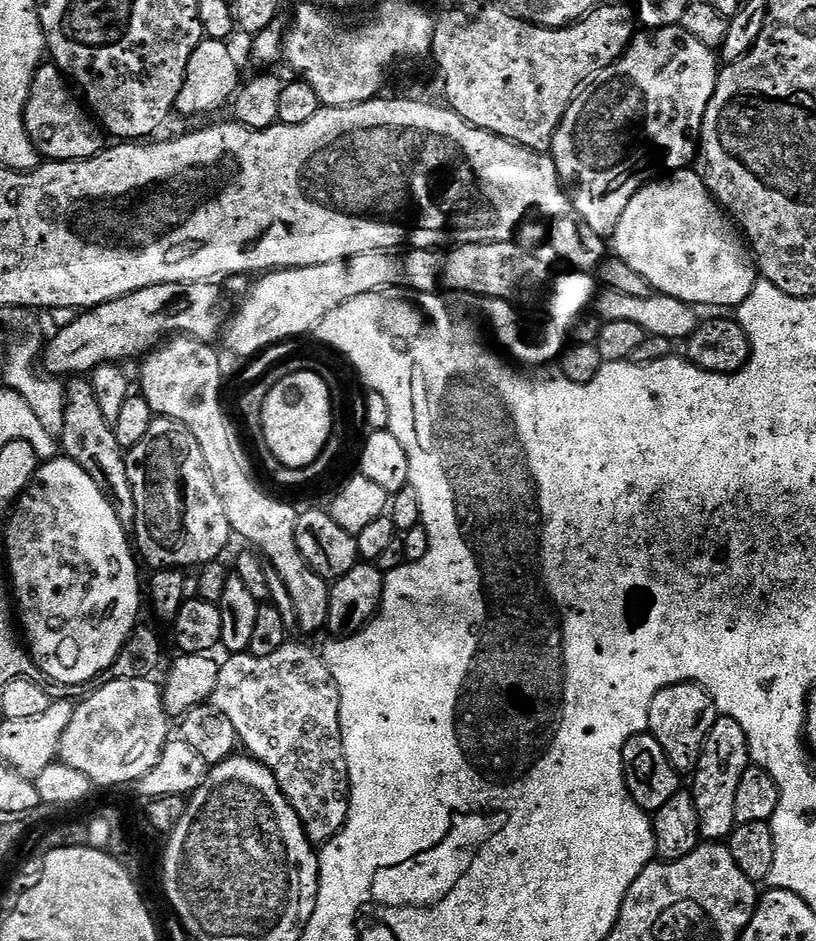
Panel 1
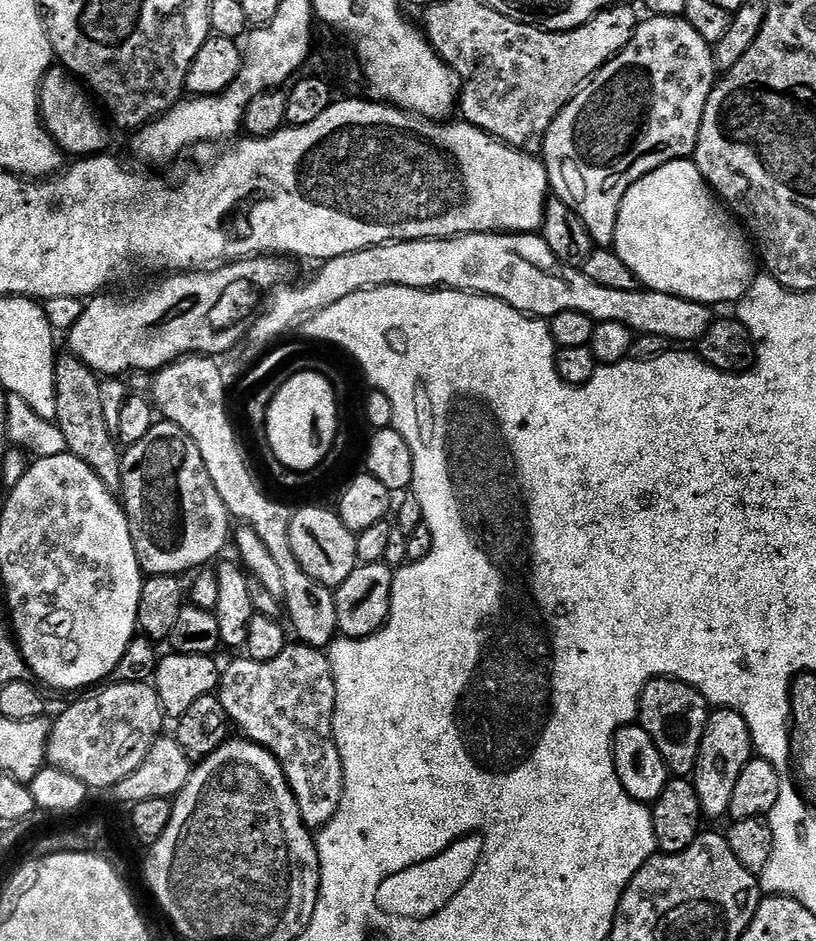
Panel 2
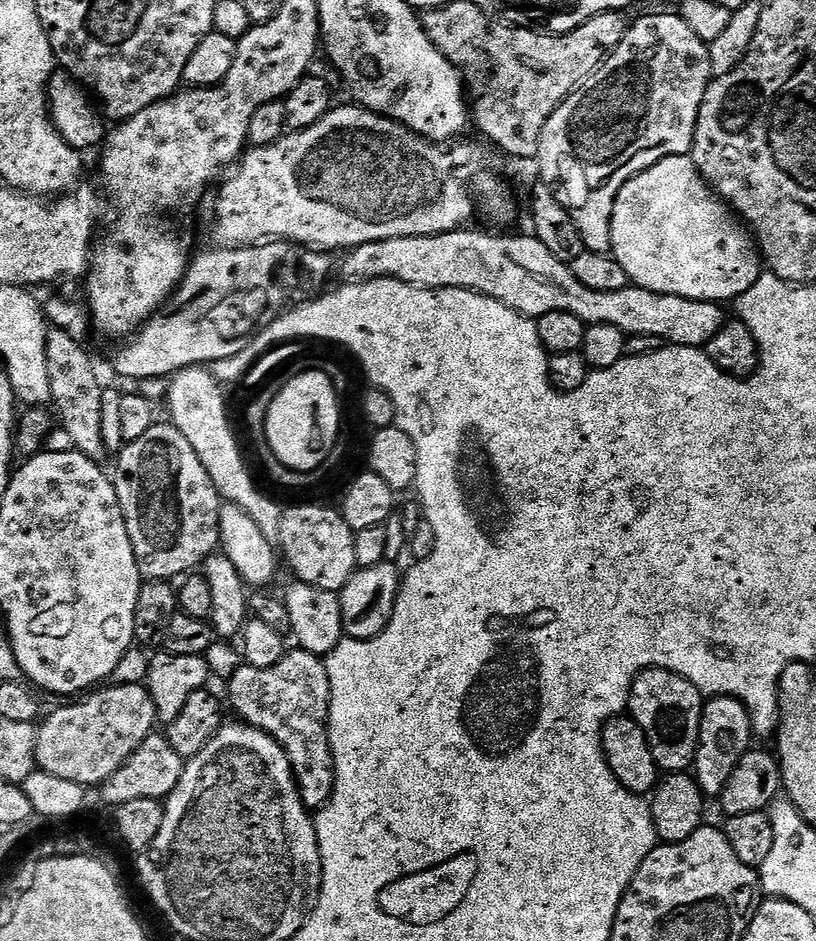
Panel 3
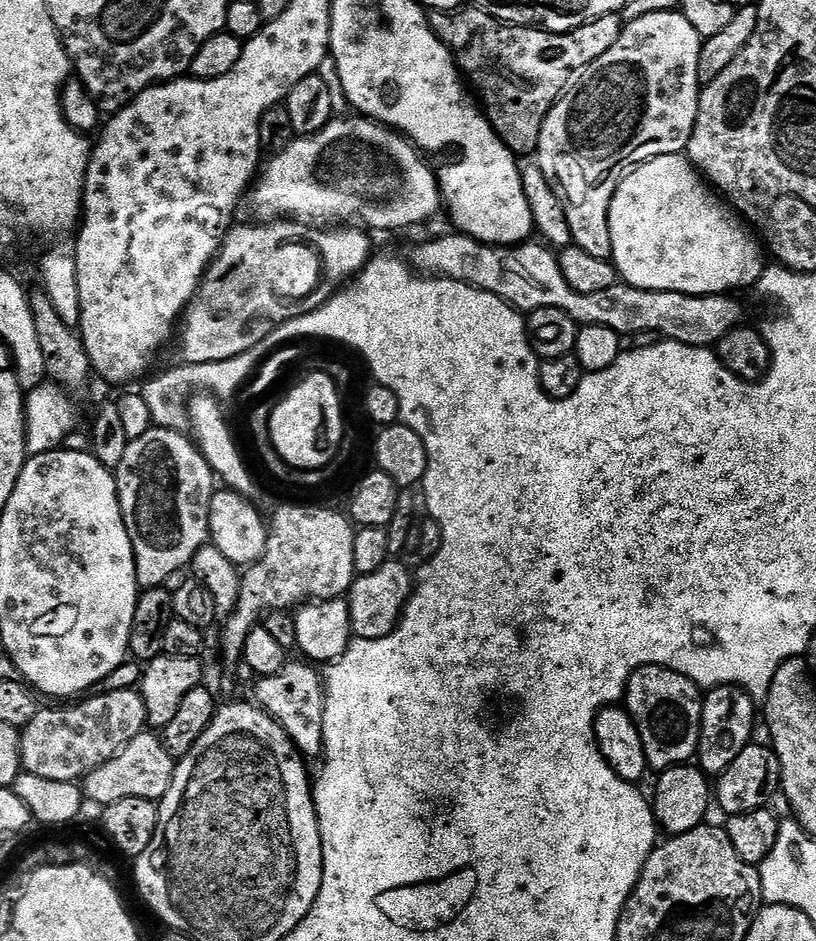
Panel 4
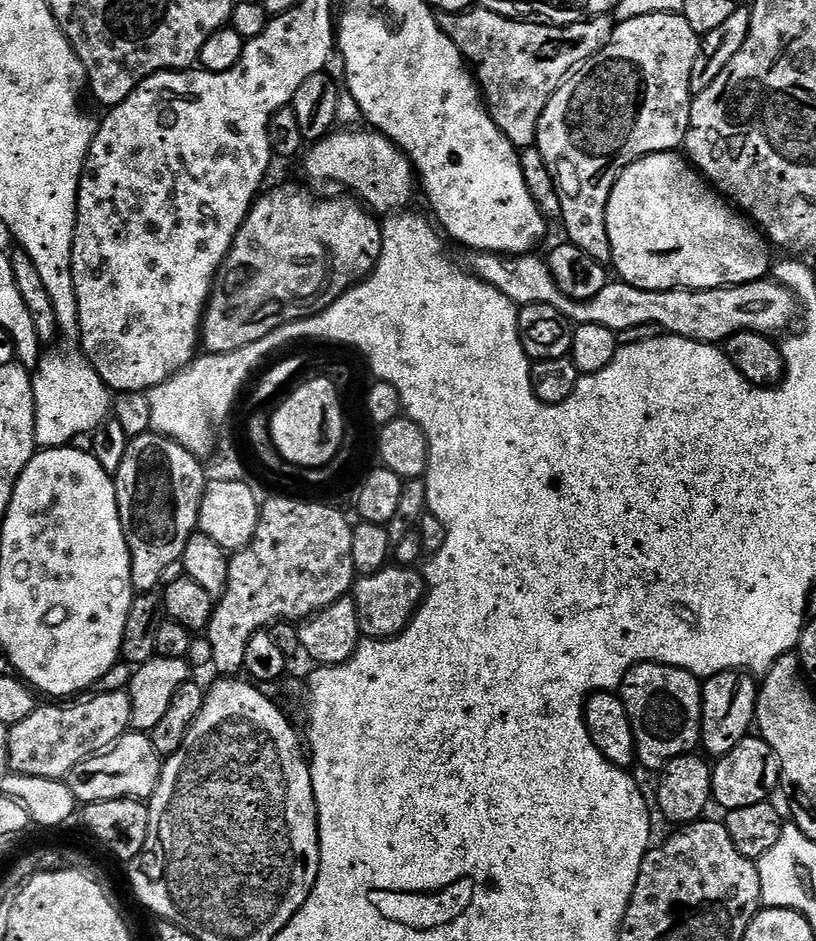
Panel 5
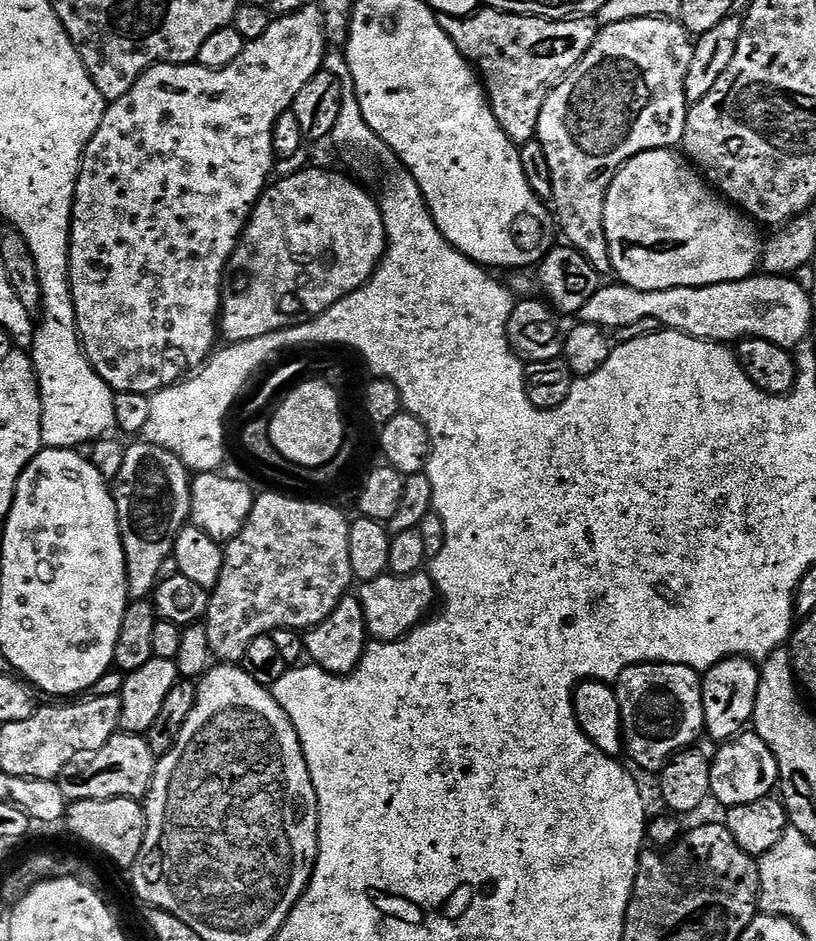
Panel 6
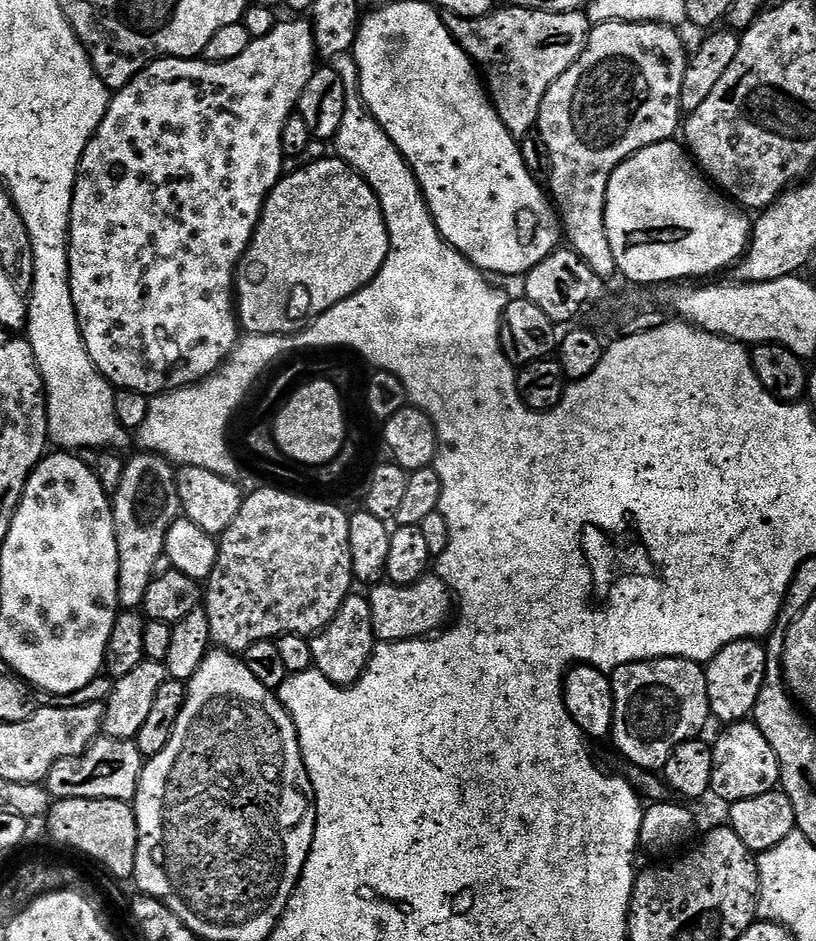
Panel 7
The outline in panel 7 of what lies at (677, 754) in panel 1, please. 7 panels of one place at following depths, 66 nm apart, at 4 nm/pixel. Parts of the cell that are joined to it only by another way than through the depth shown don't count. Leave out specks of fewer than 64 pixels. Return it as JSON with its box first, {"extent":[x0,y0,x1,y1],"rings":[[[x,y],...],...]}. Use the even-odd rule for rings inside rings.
{"extent":[610,656,712,770],"rings":[[[667,656],[661,660],[639,660],[633,664],[618,666],[610,673],[612,689],[614,690],[614,726],[612,727],[610,740],[611,743],[616,743],[617,750],[629,760],[627,762],[629,765],[649,770],[663,770],[670,758],[670,754],[674,754],[674,750],[678,745],[687,740],[695,740],[703,733],[700,731],[707,726],[708,720],[710,721],[710,717],[712,716],[710,698],[706,694],[706,674],[704,670],[705,665],[703,663],[694,660],[684,660],[680,656]]]}

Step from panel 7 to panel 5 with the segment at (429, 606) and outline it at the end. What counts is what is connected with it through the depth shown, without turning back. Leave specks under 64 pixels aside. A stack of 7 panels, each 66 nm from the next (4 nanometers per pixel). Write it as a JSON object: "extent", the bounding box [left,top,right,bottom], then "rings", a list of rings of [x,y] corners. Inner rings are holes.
{"extent":[350,566,424,640],"rings":[[[386,566],[380,572],[360,576],[350,595],[358,606],[361,637],[369,640],[391,640],[403,632],[424,600],[423,575],[412,566]]]}

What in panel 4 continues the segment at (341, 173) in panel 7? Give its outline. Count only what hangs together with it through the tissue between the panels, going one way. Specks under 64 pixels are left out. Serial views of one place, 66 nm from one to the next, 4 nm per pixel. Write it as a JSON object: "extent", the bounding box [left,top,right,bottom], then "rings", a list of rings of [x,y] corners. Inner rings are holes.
{"extent":[178,218,374,364],"rings":[[[279,218],[273,219],[271,222],[252,222],[254,224],[244,224],[241,226],[233,227],[232,231],[228,233],[228,236],[224,239],[224,244],[220,247],[220,253],[216,255],[212,259],[212,265],[206,270],[206,274],[202,278],[202,282],[198,286],[198,290],[194,294],[194,298],[191,302],[188,303],[188,309],[184,311],[182,317],[182,323],[178,328],[178,336],[180,332],[180,360],[185,364],[205,364],[206,362],[222,362],[223,360],[229,360],[230,358],[234,358],[238,354],[246,354],[246,350],[250,350],[250,346],[258,346],[258,342],[262,342],[262,338],[266,338],[266,334],[270,334],[276,329],[278,326],[282,326],[287,320],[293,320],[294,318],[298,318],[302,314],[310,314],[314,310],[318,310],[323,304],[327,304],[328,300],[331,296],[336,295],[337,292],[340,291],[341,288],[345,287],[349,283],[350,278],[355,277],[357,274],[363,272],[364,265],[368,263],[369,260],[373,259],[374,252],[372,252],[372,240],[367,231],[363,227],[360,226],[332,226],[327,230],[321,230],[316,226],[309,226],[304,222],[297,222],[291,218]]]}

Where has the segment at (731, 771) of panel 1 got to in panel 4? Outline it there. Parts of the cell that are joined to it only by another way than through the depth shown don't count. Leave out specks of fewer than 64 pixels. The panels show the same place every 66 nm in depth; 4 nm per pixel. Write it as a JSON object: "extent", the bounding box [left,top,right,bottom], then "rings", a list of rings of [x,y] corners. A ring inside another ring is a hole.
{"extent":[698,684,758,778],"rings":[[[720,684],[717,688],[707,689],[702,706],[700,723],[700,750],[698,767],[709,778],[718,778],[742,754],[747,744],[753,743],[752,731],[758,728],[758,704],[750,693],[739,684]]]}

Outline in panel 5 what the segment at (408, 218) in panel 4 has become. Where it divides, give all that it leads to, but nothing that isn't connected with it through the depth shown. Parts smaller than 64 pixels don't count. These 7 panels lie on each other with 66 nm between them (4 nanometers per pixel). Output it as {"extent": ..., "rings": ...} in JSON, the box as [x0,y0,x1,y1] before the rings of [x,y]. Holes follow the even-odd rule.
{"extent":[304,130,418,214],"rings":[[[336,130],[315,141],[307,149],[304,172],[312,180],[333,180],[349,188],[353,197],[359,198],[373,213],[391,214],[407,209],[412,200],[412,191],[417,191],[418,180],[414,175],[412,161],[391,140],[375,130]]]}

